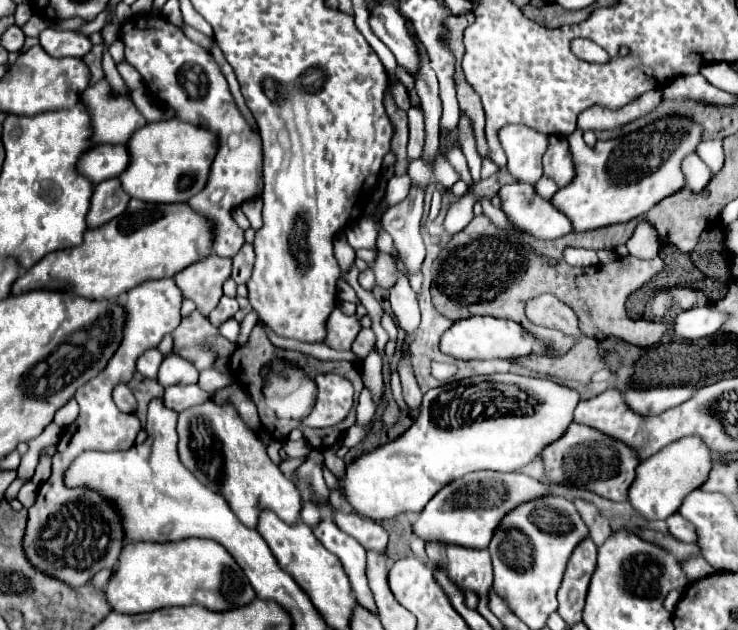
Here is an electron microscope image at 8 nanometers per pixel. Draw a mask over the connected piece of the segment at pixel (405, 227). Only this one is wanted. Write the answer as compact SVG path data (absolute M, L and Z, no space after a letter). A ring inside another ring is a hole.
M411 183L409 195L389 207L383 215L383 229L393 237L399 255L403 257L409 271L419 271L425 259L425 243L419 233L419 223L423 215L423 197L425 189Z

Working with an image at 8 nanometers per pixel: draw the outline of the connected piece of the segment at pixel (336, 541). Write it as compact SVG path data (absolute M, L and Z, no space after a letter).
M325 515L313 529L315 537L331 551L335 553L341 563L343 569L351 581L351 587L355 591L357 601L363 607L369 607L369 611L375 613L377 607L373 607L373 593L369 591L367 585L367 577L365 577L365 549L347 533L343 533L329 515Z

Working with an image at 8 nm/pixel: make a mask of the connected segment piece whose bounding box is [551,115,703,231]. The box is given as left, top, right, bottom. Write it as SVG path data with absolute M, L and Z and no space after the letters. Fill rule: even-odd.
M681 115L657 119L639 131L611 141L597 141L595 147L587 147L581 129L575 129L569 135L569 145L577 167L577 179L573 179L569 187L559 189L551 203L573 221L575 231L591 231L637 219L661 199L685 187L681 161L695 153L701 137L703 127Z

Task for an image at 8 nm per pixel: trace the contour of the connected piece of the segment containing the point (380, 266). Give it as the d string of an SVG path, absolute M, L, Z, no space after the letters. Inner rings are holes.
M379 253L375 257L375 261L371 263L371 269L375 271L379 287L391 289L397 283L397 275L399 275L397 273L397 265L395 265L395 261L387 253Z

